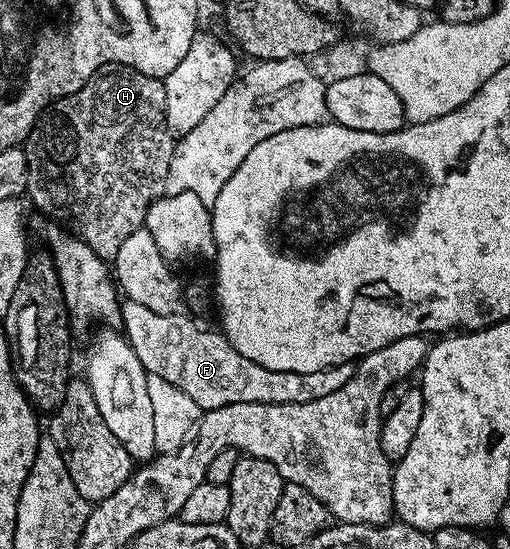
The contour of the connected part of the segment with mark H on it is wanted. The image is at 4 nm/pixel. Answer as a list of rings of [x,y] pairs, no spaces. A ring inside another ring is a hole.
[[[104,65],[82,88],[65,97],[56,98],[36,118],[34,127],[28,133],[22,148],[26,155],[26,167],[28,168],[27,200],[29,202],[32,200],[48,216],[45,218],[51,219],[56,223],[62,223],[63,228],[67,229],[69,233],[73,233],[76,237],[83,239],[86,247],[90,247],[90,251],[94,251],[94,255],[98,255],[103,261],[115,262],[118,251],[122,247],[122,242],[129,235],[134,235],[134,231],[138,231],[143,226],[148,208],[159,197],[165,196],[164,184],[166,183],[166,175],[170,171],[174,135],[168,129],[168,124],[166,123],[166,87],[163,80],[150,75],[142,75],[142,71],[138,71],[129,65]]]

